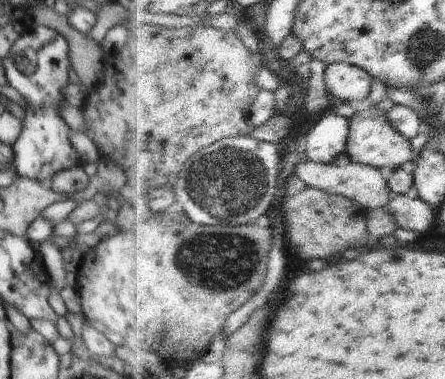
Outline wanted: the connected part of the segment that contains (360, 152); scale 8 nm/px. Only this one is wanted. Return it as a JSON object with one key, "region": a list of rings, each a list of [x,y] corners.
{"region":[[[359,106],[356,114],[351,118],[350,127],[347,155],[351,161],[368,164],[389,173],[400,169],[406,161],[415,160],[418,156],[412,149],[412,141],[395,128],[389,112],[380,107]]]}

